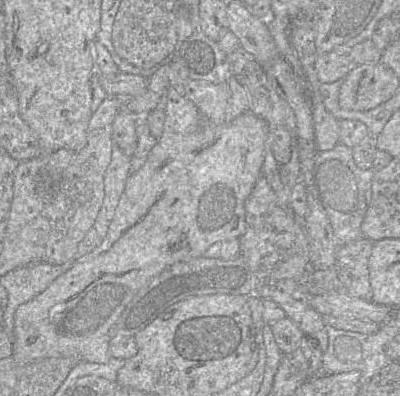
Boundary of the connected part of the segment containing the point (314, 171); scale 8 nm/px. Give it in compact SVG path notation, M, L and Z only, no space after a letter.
M337 143L328 151L316 151L312 157L302 160L299 183L306 189L315 189L315 196L329 219L336 249L338 246L362 238L360 226L371 198L372 169L360 169L353 160L351 148Z

